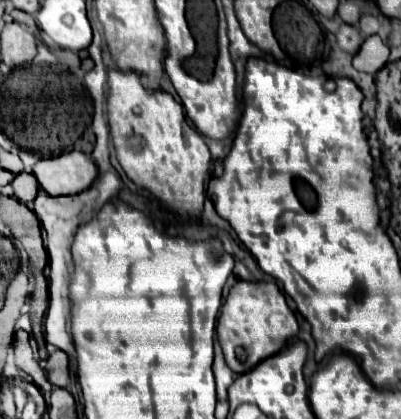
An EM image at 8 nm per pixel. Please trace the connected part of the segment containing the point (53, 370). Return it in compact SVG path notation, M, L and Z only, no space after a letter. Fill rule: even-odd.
M55 350L49 354L47 362L45 362L45 370L47 370L47 378L53 386L67 386L69 384L69 360L67 354L63 354L61 350Z

